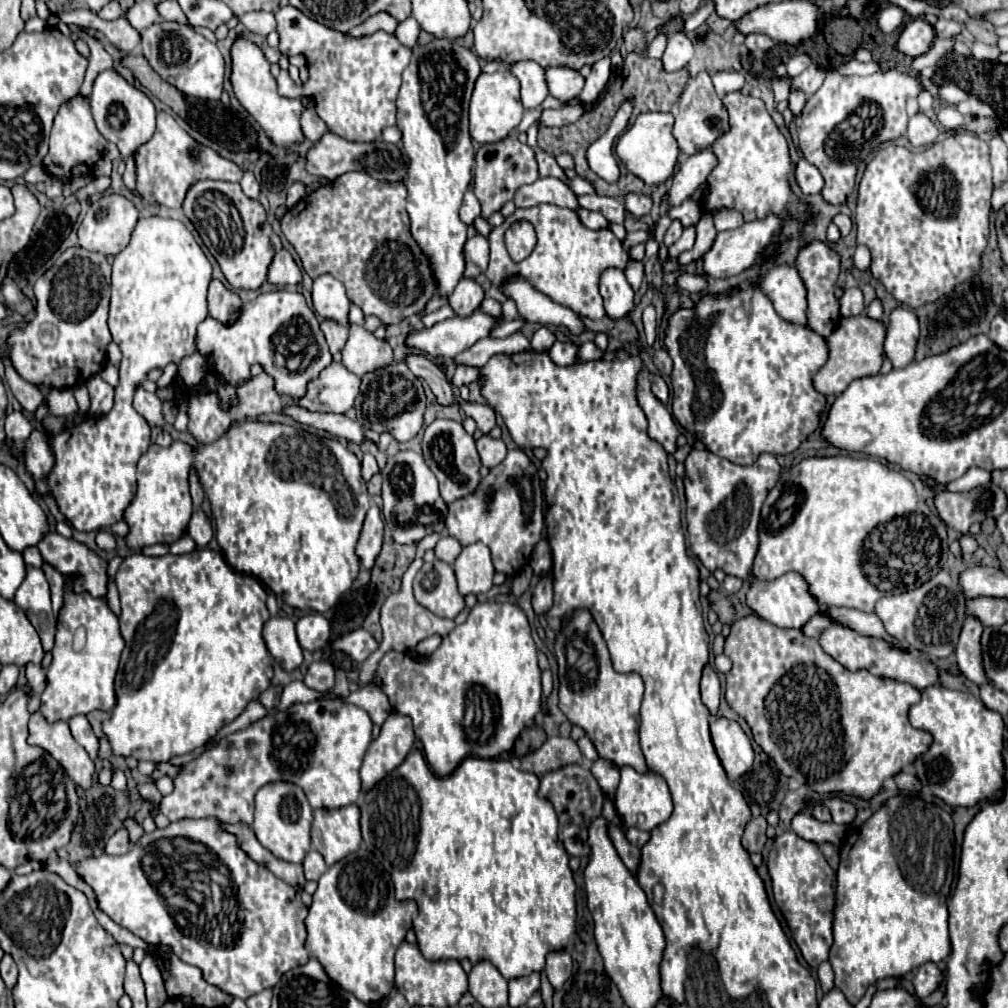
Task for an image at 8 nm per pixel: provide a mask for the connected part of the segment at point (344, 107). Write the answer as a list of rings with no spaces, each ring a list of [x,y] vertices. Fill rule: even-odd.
[[[291,4],[281,6],[275,12],[275,18],[281,38],[279,50],[285,56],[305,56],[309,80],[303,84],[303,96],[315,102],[317,116],[333,134],[349,142],[373,142],[381,136],[383,128],[395,124],[395,100],[401,86],[401,74],[411,60],[409,48],[383,30],[361,38],[331,30],[307,18]]]

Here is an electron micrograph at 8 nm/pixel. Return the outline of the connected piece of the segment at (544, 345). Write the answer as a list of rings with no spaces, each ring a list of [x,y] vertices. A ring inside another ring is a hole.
[[[543,326],[531,338],[531,346],[533,346],[535,352],[547,352],[553,346],[553,342],[555,342],[553,332],[547,330],[547,328],[543,328]]]

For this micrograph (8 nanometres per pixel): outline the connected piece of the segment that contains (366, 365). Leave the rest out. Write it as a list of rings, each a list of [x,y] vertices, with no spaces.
[[[351,324],[349,340],[343,348],[343,364],[357,376],[367,372],[387,368],[393,364],[393,350],[387,340],[375,338],[373,332],[365,330],[365,326]]]

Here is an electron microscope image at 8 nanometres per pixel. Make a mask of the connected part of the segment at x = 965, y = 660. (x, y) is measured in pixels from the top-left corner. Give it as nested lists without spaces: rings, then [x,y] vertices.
[[[967,616],[965,624],[961,628],[961,636],[955,648],[955,656],[957,656],[957,664],[963,672],[963,676],[967,676],[969,680],[973,680],[975,684],[979,682],[987,682],[985,674],[983,674],[983,664],[981,664],[981,638],[983,632],[983,624],[977,616]]]

